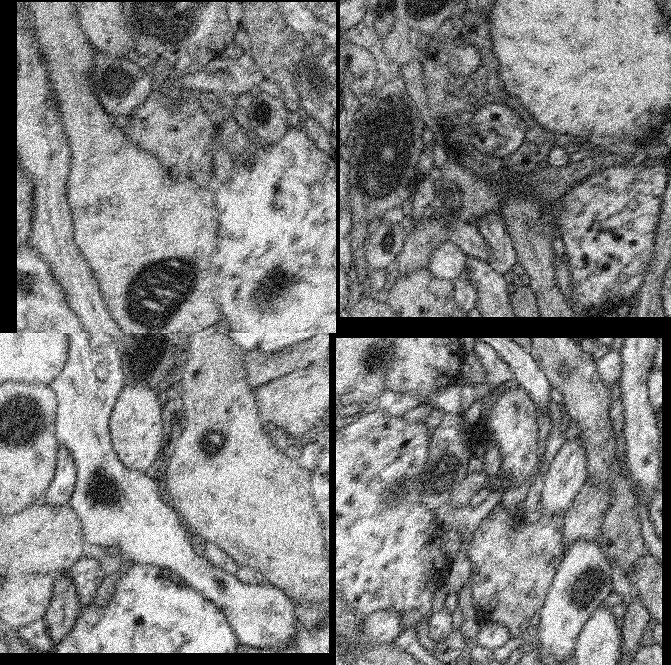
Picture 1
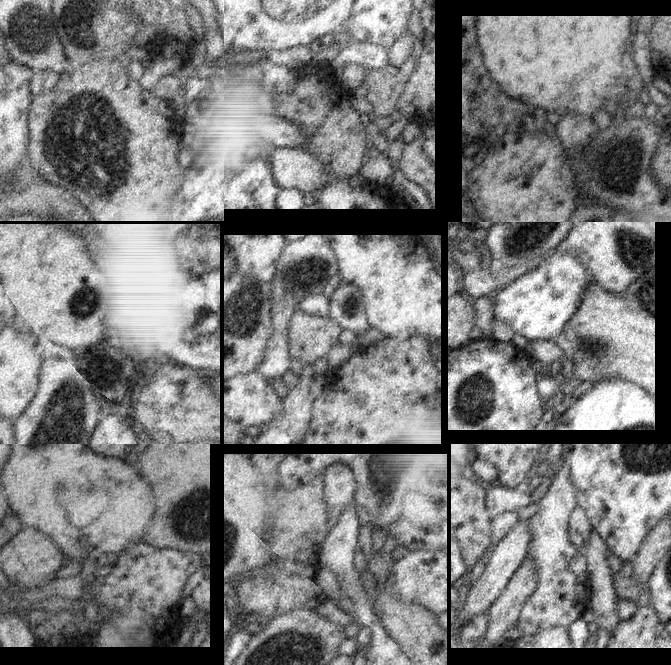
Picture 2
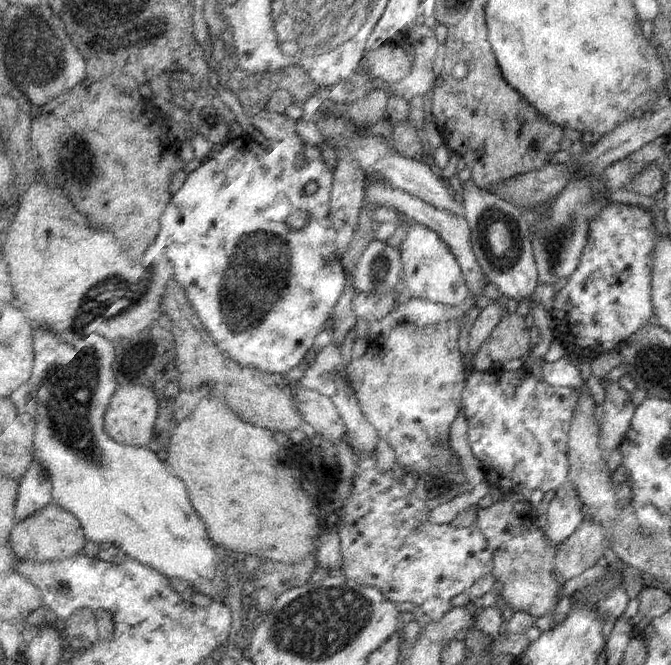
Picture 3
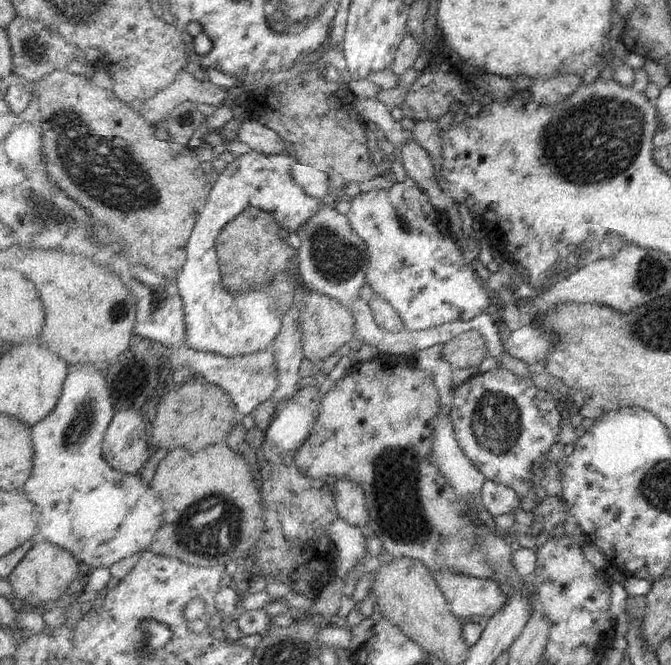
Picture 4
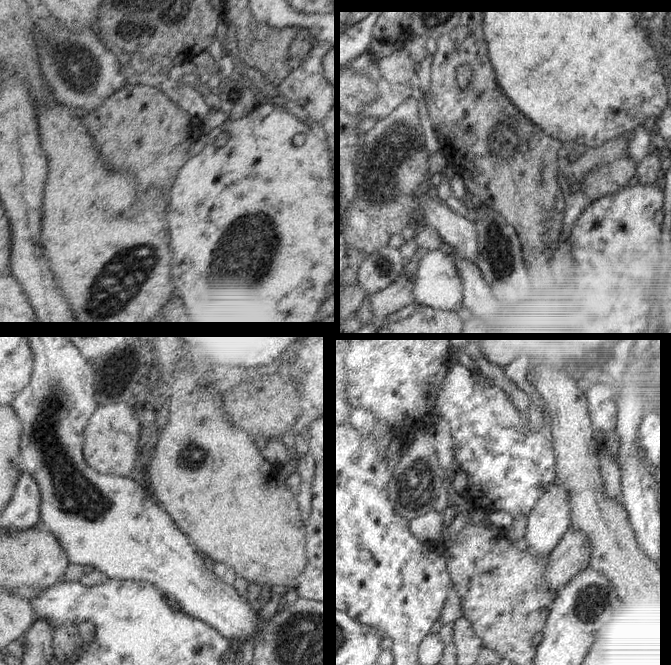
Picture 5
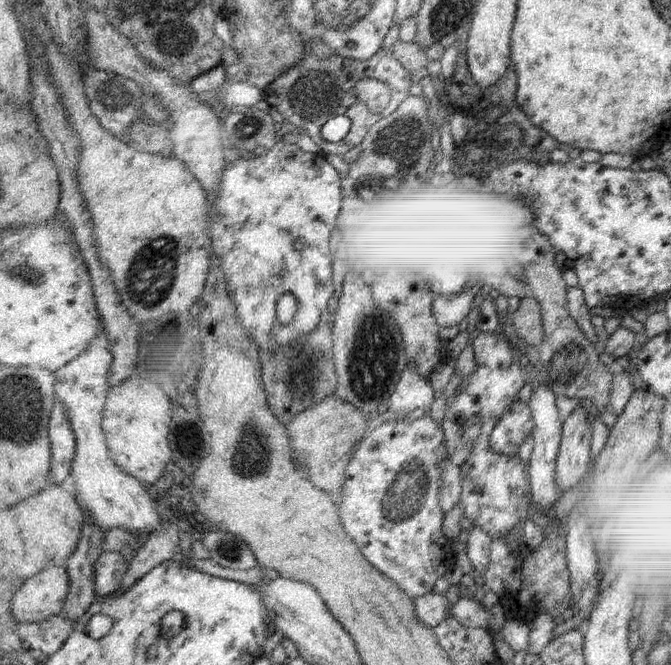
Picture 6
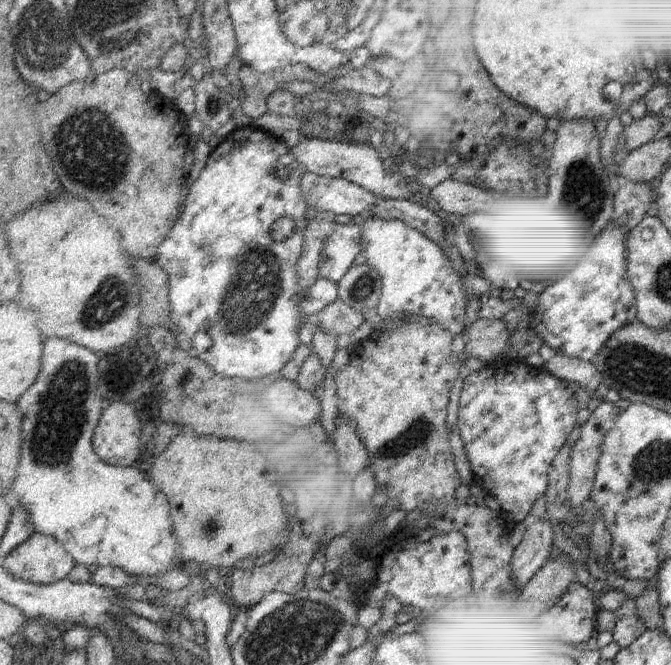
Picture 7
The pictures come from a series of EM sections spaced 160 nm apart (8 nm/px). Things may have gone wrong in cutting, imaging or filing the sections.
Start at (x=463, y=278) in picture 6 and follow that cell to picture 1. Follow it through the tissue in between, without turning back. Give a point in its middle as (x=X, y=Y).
(x=449, y=262)

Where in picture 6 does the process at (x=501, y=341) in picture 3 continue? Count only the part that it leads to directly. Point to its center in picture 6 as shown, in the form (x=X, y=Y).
(x=528, y=320)

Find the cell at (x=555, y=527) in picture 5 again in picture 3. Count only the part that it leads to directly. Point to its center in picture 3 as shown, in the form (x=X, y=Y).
(x=566, y=510)

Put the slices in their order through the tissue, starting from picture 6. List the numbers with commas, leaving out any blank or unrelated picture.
6, 1, 5, 3, 7, 2, 4

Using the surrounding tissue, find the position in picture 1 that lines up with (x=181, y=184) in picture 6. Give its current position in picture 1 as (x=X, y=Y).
(x=207, y=197)

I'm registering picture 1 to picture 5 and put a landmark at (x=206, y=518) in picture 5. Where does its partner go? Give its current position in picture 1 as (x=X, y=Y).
(x=208, y=507)

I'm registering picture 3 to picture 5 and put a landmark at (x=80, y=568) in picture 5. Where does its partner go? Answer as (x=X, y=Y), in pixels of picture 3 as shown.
(x=99, y=541)

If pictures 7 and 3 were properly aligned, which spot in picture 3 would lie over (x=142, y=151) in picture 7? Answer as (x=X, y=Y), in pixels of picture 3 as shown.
(x=129, y=164)

